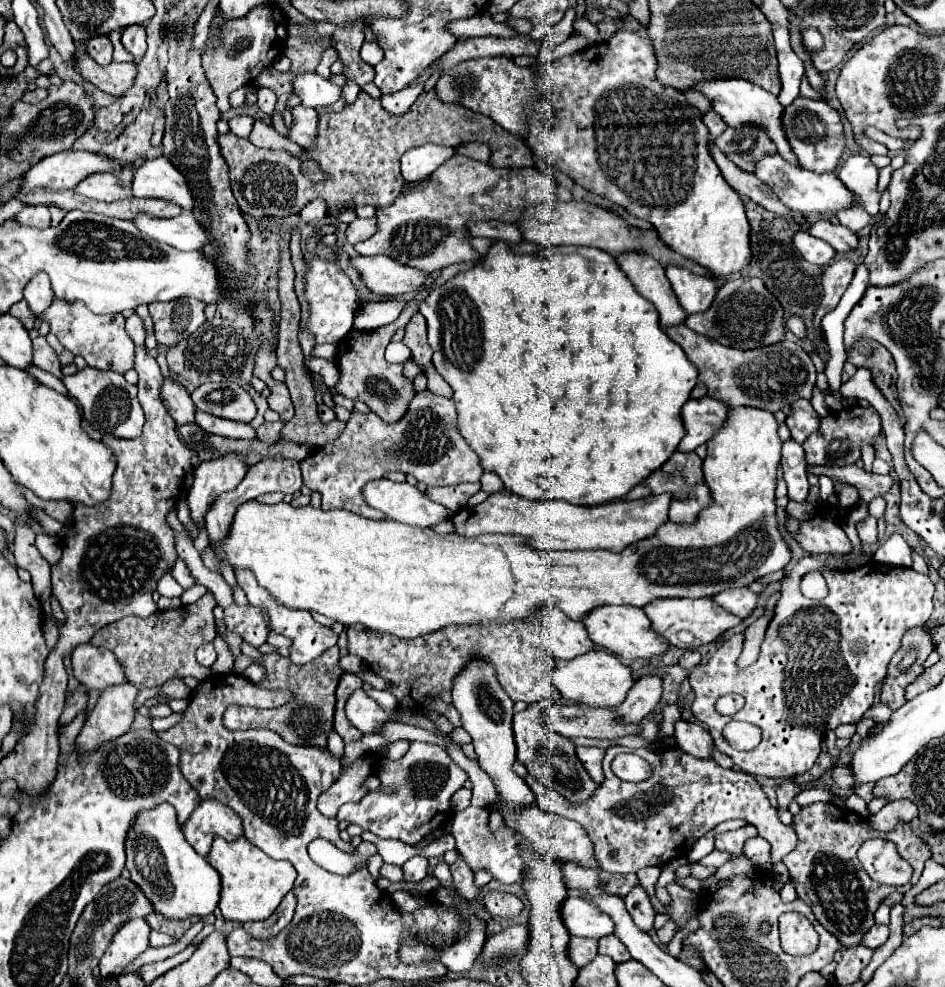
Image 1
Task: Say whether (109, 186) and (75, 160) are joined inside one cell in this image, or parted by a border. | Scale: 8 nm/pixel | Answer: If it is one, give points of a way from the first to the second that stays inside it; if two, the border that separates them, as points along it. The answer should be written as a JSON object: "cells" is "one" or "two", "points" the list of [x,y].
{"cells":"two","points":[[74,190],[84,179],[86,179],[87,176],[95,175],[98,173],[117,174]]}

